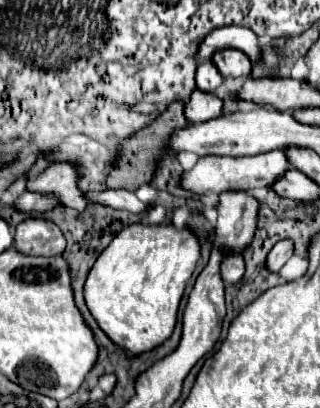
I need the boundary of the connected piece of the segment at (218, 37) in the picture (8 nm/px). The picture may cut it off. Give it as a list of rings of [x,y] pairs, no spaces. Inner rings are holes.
[[[222,26],[212,30],[202,42],[200,48],[196,50],[196,60],[198,62],[210,62],[212,54],[224,48],[238,48],[242,50],[250,60],[260,58],[260,46],[256,40],[256,34],[248,28],[242,26]]]

